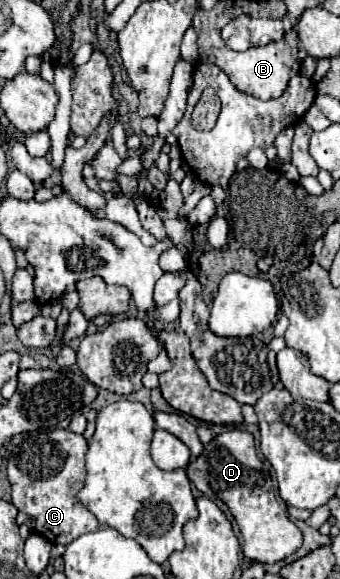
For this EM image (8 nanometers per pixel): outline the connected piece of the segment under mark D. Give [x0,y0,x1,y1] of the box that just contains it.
[186,429,302,563]

